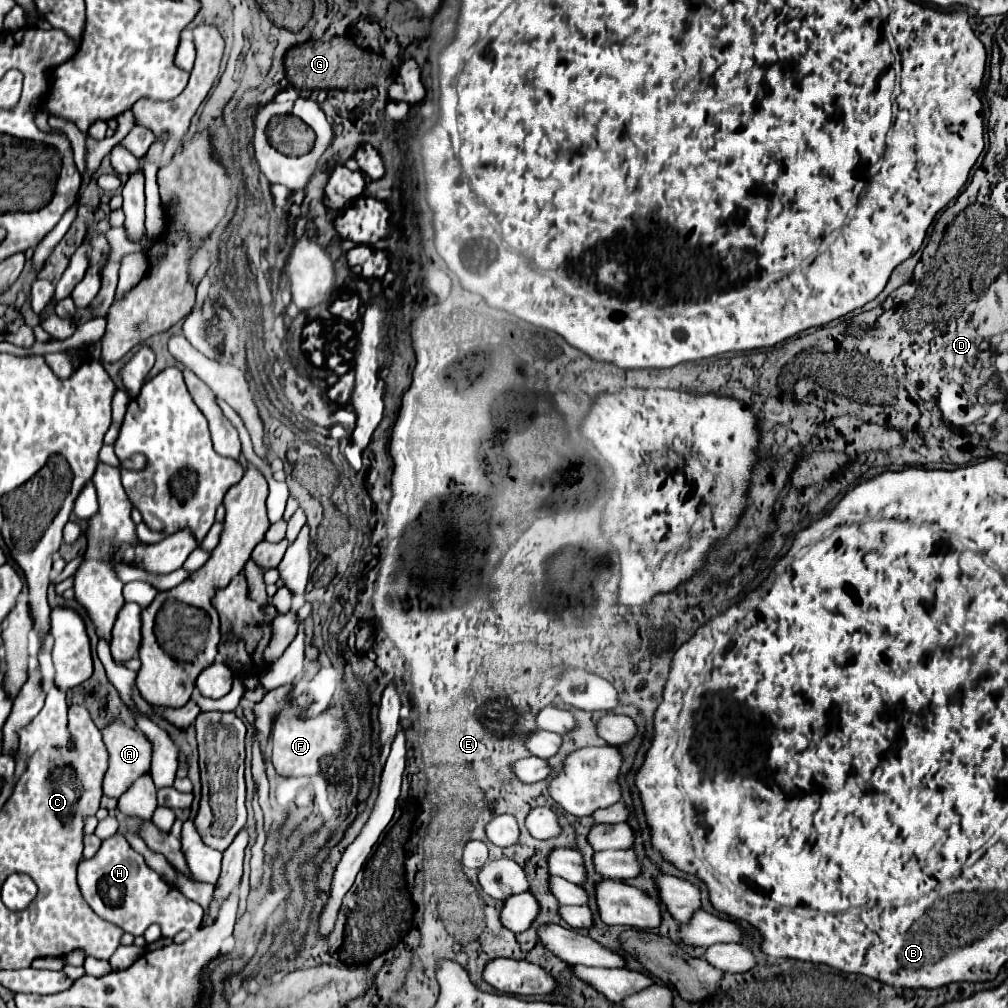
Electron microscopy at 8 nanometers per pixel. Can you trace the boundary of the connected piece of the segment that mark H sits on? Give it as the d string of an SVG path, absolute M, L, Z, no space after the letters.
M121 833L105 839L93 859L83 859L79 863L77 883L85 901L99 917L119 925L135 937L143 935L151 923L161 925L163 937L175 937L181 929L193 933L201 925L201 905L187 899L177 887L169 885L153 869L149 869L145 859L133 851Z

